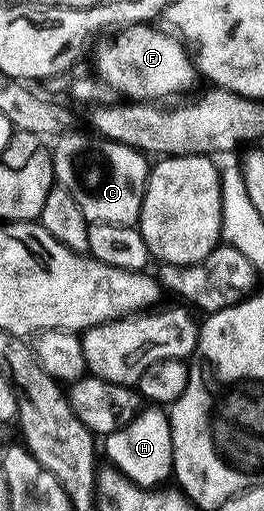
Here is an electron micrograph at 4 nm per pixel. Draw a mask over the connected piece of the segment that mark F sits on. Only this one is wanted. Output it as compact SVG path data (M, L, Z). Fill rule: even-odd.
M135 23L120 28L114 34L117 36L102 49L96 74L110 92L117 94L118 91L129 101L161 101L157 99L177 95L192 85L195 63L190 52L189 55L185 52L186 44L176 34L168 35L153 26L157 25Z

